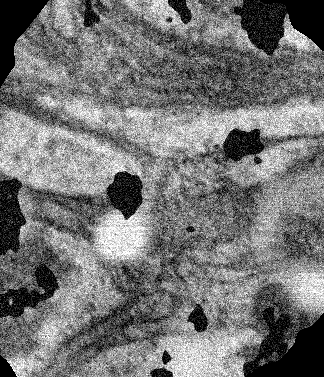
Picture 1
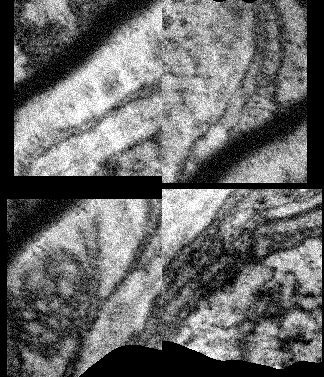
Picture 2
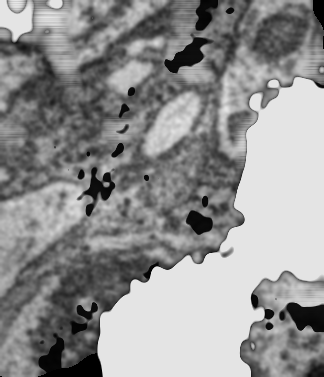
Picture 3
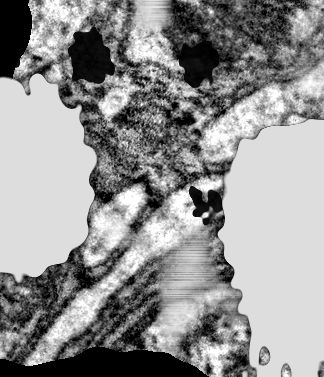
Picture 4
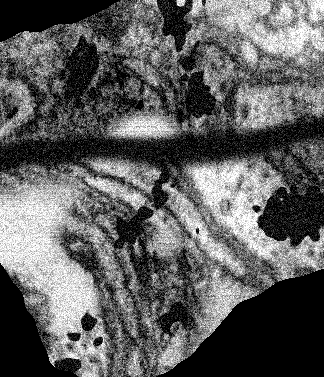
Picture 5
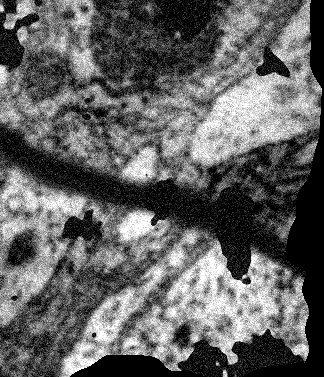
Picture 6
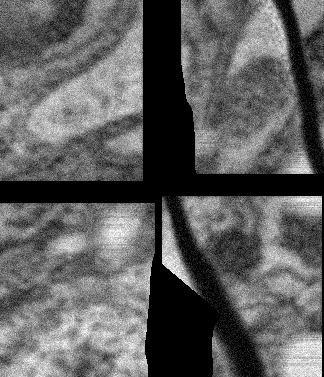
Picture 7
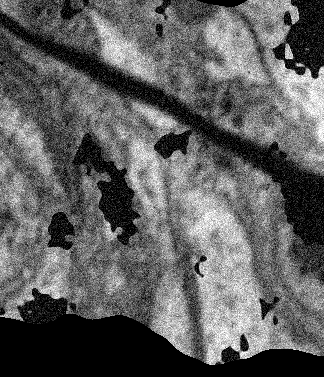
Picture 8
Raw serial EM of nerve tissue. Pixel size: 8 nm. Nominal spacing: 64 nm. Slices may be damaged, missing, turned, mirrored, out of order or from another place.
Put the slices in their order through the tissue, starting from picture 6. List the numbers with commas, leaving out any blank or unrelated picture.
6, 3, 7, 8, 4, 2, 1, 5

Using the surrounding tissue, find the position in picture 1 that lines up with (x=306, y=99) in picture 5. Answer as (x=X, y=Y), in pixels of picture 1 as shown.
(x=65, y=321)

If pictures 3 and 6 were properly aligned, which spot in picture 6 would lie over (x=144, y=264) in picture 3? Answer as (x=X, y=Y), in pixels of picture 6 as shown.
(x=127, y=80)

